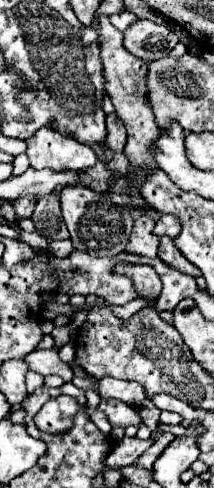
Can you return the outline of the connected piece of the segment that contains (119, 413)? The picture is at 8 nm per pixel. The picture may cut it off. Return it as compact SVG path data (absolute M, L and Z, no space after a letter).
M118 399L100 401L98 409L108 415L108 421L112 423L112 427L116 427L116 425L120 425L120 427L134 425L134 427L138 427L138 425L142 423L142 417L136 413L136 409L128 407L126 403L122 403L122 401L118 401Z

